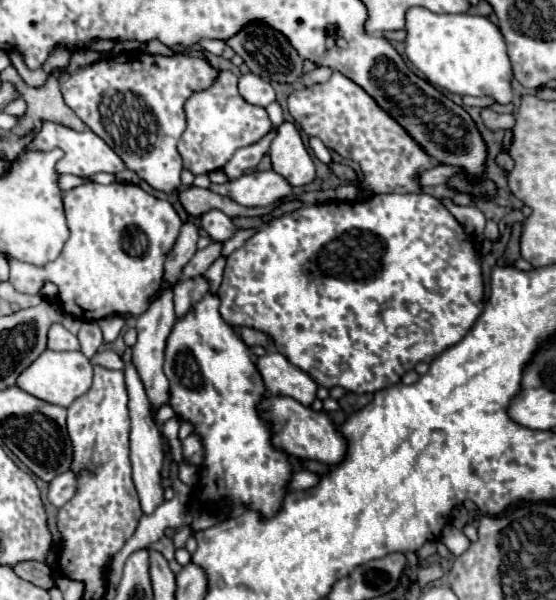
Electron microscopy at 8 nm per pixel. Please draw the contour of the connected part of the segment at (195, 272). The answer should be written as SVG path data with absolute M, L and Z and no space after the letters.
M210 243L206 249L202 251L196 251L194 257L184 265L182 273L180 273L180 281L184 279L192 279L192 277L198 277L198 275L204 275L204 271L220 257L220 243Z

